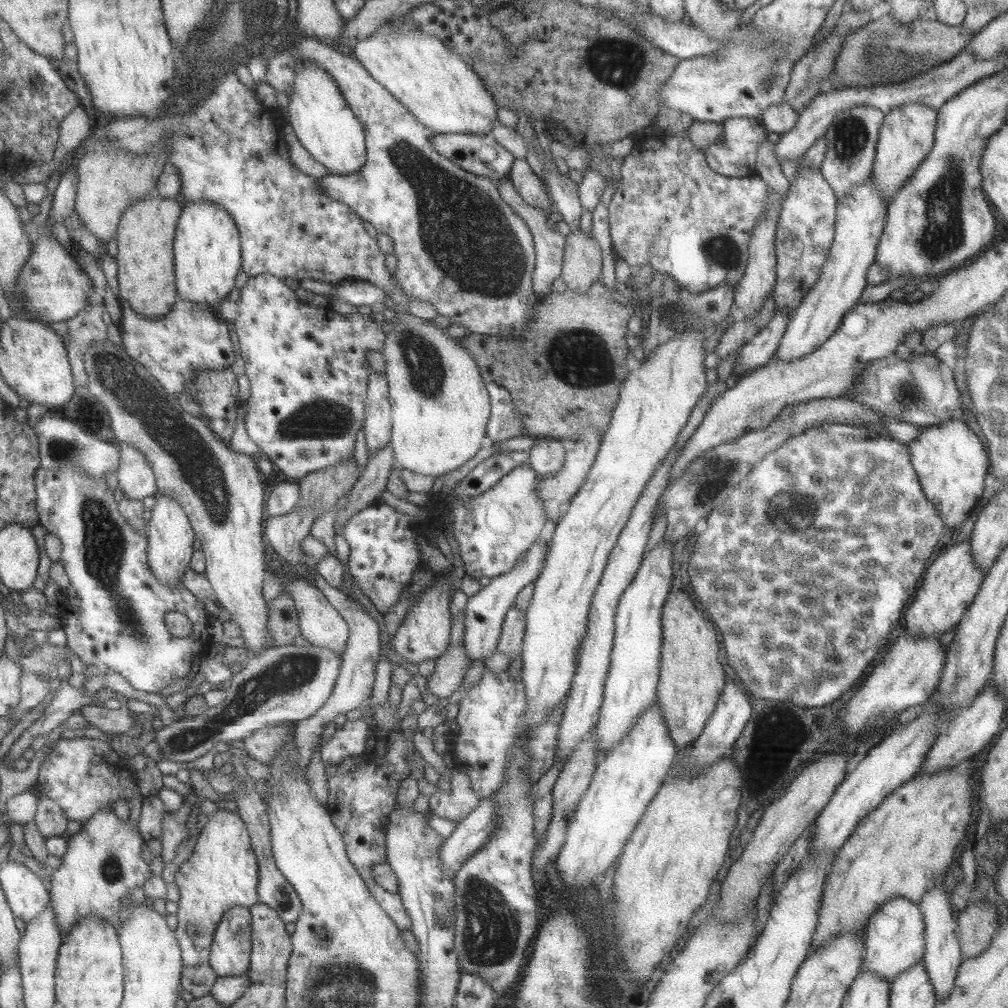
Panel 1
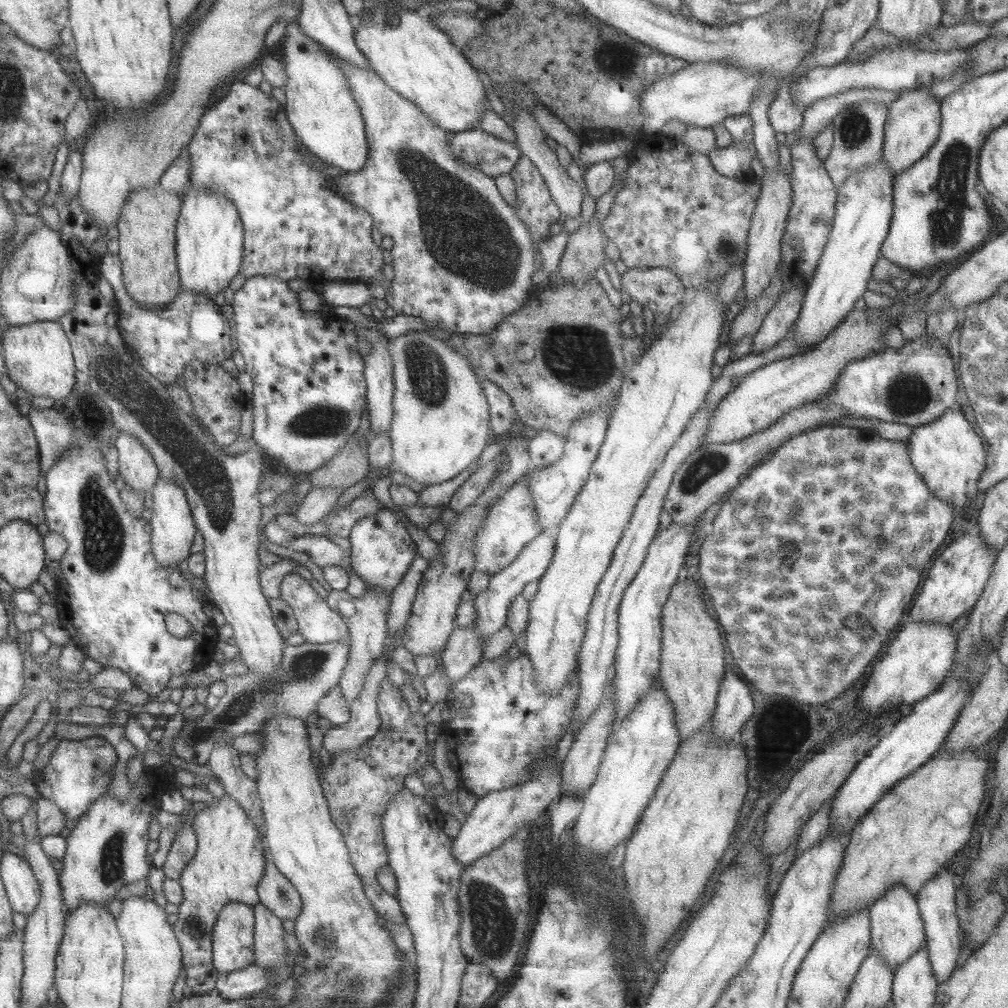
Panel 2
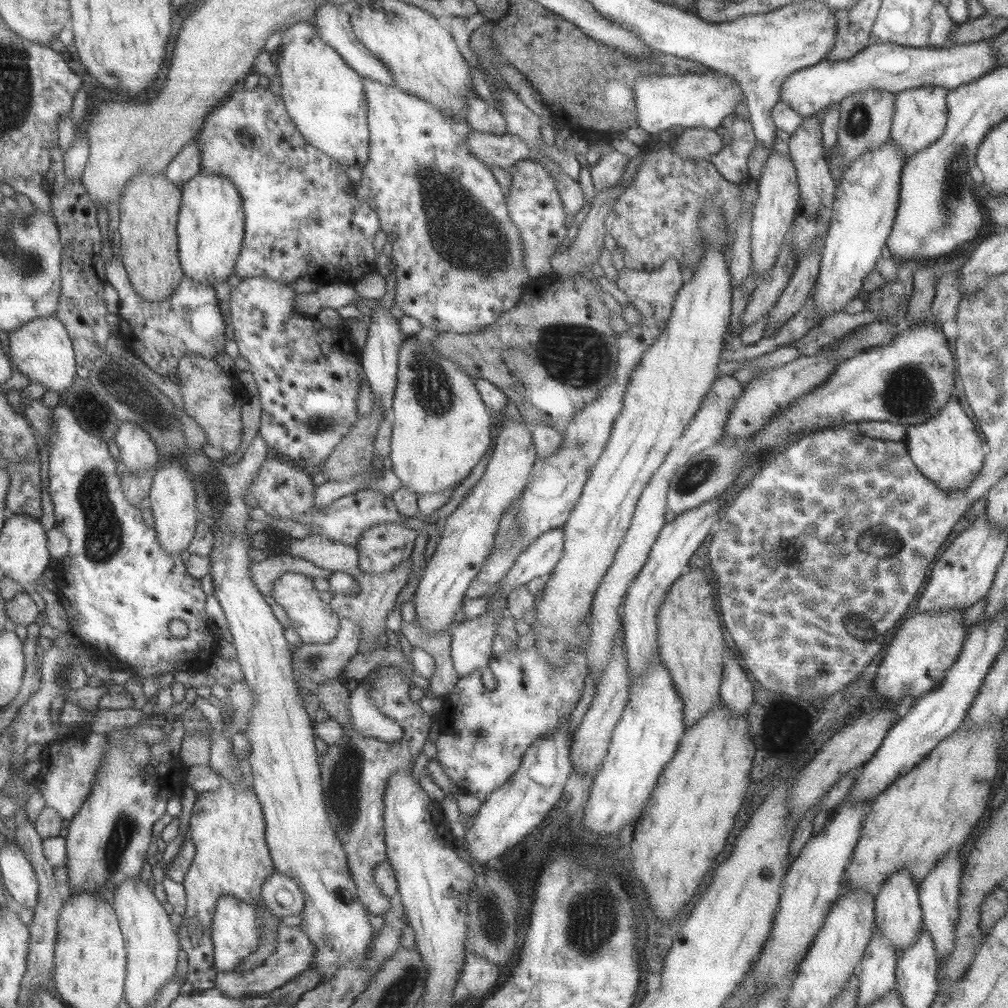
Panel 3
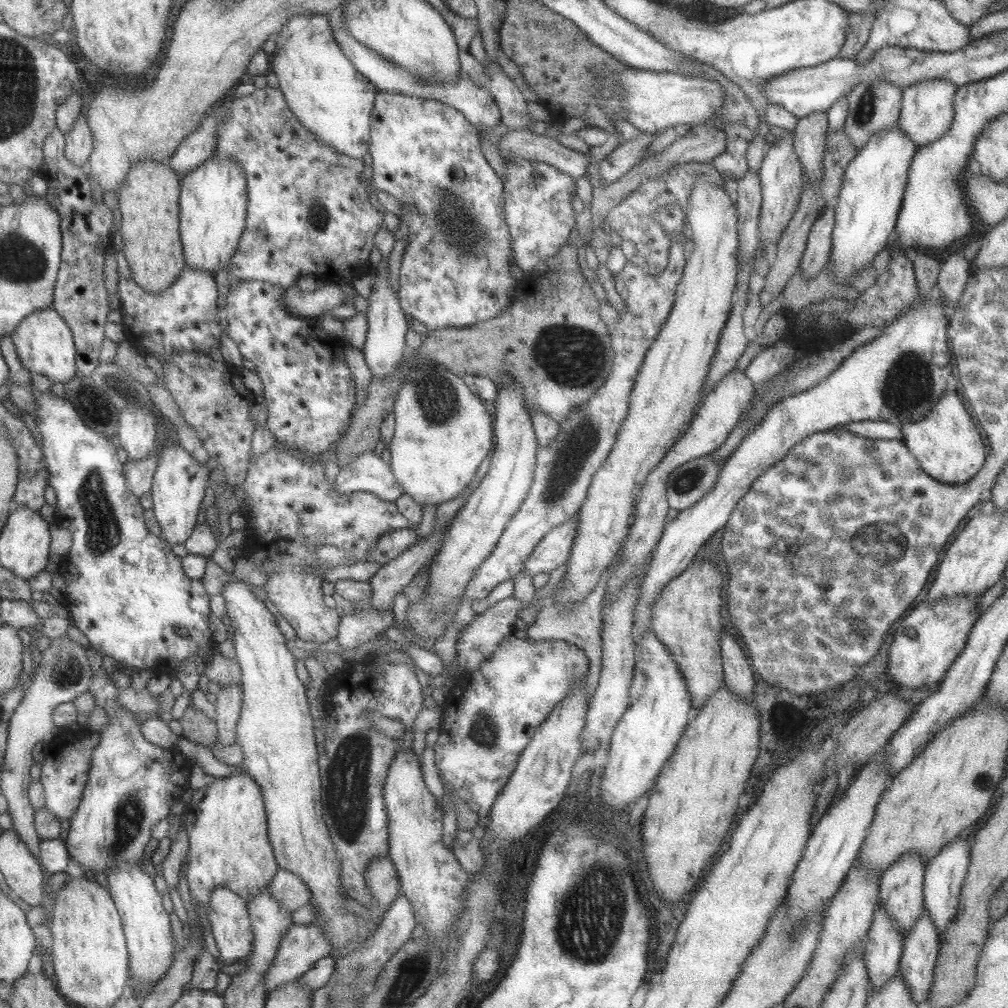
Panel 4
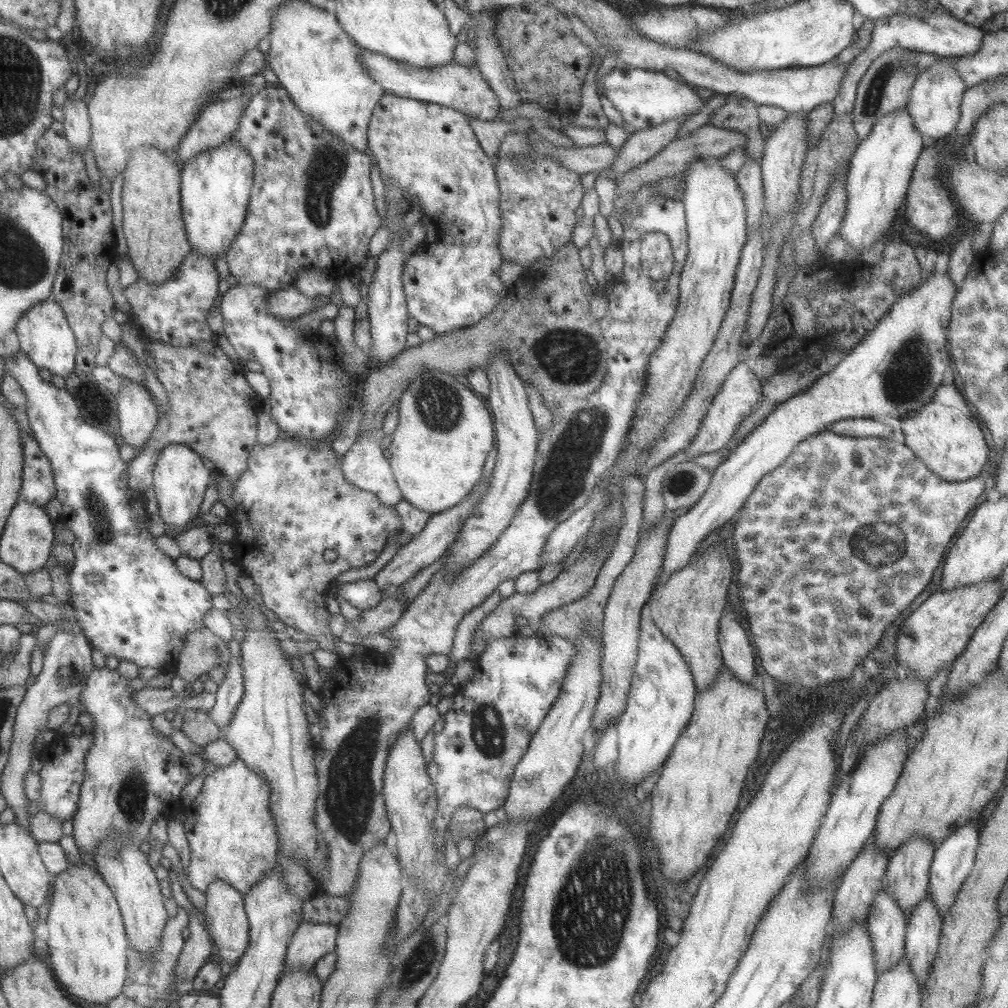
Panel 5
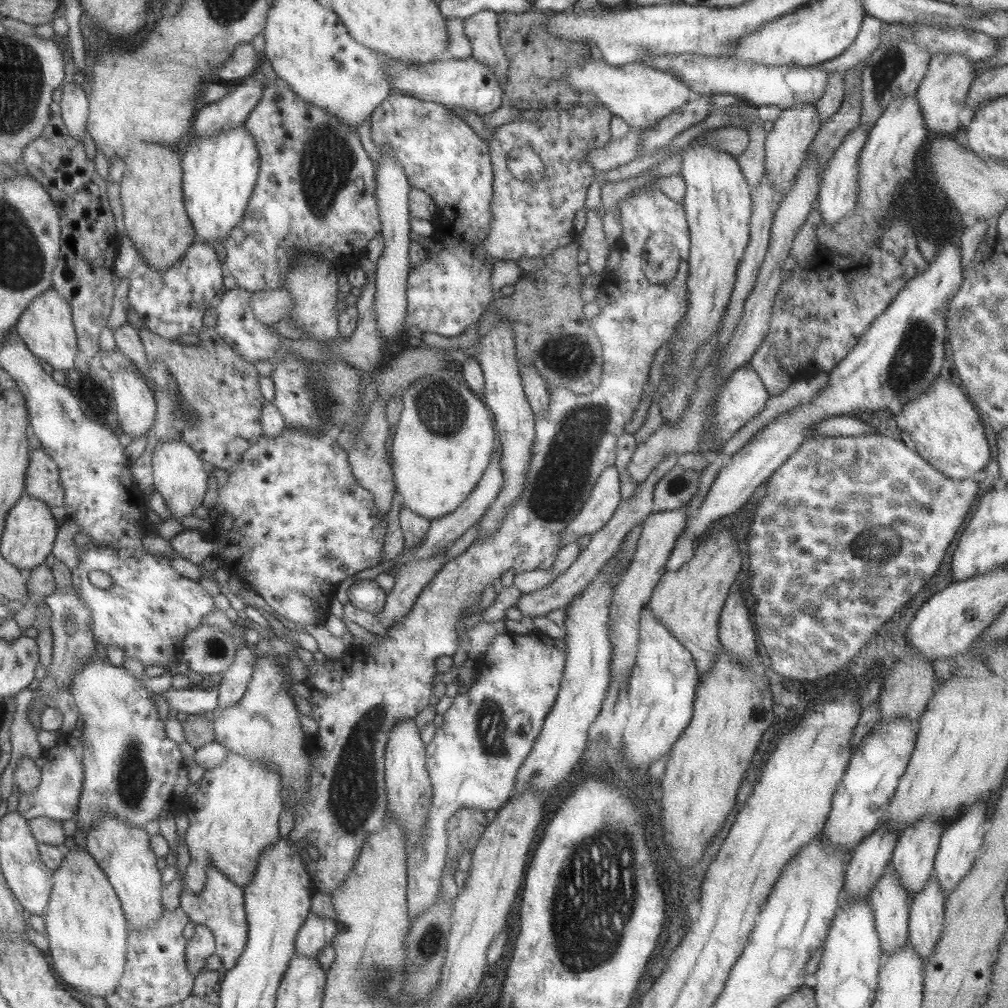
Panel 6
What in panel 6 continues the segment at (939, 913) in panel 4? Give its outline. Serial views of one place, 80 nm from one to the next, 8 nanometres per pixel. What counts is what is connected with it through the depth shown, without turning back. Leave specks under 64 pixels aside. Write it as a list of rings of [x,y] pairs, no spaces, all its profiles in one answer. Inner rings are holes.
[[[987,795],[982,800],[974,802],[969,808],[964,808],[959,817],[955,818],[955,821],[951,821],[944,826],[932,869],[933,879],[937,881],[937,885],[943,891],[945,898],[959,885],[959,881],[963,879],[963,876],[974,864],[975,858],[980,852],[983,836],[988,825],[985,820],[986,799]]]

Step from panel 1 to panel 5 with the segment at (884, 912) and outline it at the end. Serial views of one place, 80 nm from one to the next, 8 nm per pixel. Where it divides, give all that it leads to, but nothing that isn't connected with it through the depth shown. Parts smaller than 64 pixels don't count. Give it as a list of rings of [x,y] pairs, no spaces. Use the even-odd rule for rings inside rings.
[[[923,837],[909,839],[903,843],[897,851],[887,860],[884,876],[884,890],[895,904],[899,907],[900,912],[911,913],[919,904],[919,901],[925,898],[929,884],[928,868],[933,860],[933,850],[936,844],[929,843],[929,840]]]

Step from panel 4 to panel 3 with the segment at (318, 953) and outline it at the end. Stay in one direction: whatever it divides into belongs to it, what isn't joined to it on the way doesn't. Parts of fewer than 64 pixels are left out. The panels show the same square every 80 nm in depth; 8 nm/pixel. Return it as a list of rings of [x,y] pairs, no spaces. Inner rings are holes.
[[[283,923],[278,924],[277,946],[273,955],[265,959],[264,964],[253,970],[247,971],[227,971],[216,973],[214,987],[226,997],[241,999],[246,992],[253,994],[269,992],[278,986],[281,986],[287,979],[293,975],[308,970],[309,962],[313,958],[313,949],[309,939],[304,936],[297,926],[287,927]]]

